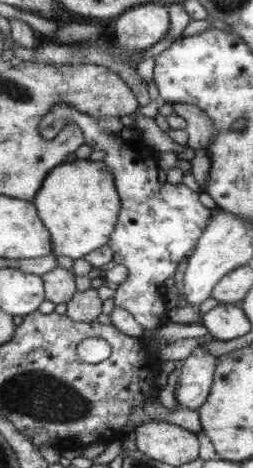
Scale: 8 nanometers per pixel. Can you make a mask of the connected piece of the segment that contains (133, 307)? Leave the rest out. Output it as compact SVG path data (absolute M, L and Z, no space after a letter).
M61 102L41 119L38 130L43 138L51 140L57 137L67 123L73 123L83 132L86 144L93 150L105 151L103 161L114 173L114 184L122 200L118 224L108 245L114 254L112 265L122 264L128 270L127 278L119 284L113 295L114 306L129 311L144 329L154 330L160 326L161 316L165 314L165 288L149 286L163 286L163 282L177 272L179 262L194 254L193 248L197 246L201 232L206 230L211 210L199 202L197 192L189 190L182 183L159 184L159 153L144 143L137 130L124 126L119 119L95 119Z

